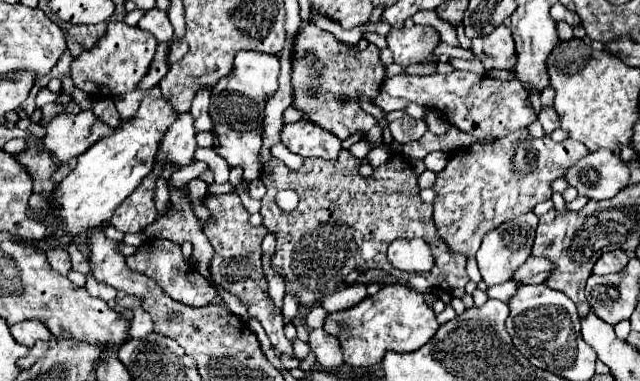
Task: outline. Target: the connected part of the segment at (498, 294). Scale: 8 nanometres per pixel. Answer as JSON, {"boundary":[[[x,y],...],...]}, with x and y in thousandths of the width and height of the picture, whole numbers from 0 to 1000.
{"boundary":[[[792,738],[792,743],[767,753],[767,764],[770,764],[773,785],[786,785],[789,795],[795,795],[795,785],[808,769],[808,743],[805,738]]]}

